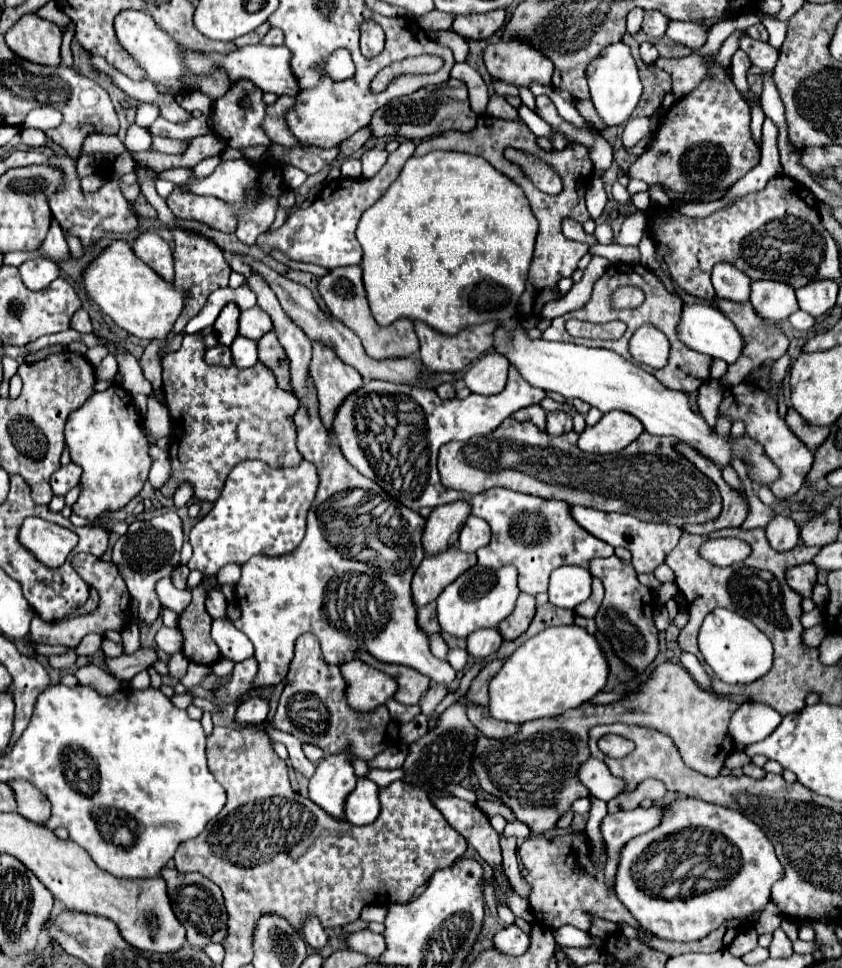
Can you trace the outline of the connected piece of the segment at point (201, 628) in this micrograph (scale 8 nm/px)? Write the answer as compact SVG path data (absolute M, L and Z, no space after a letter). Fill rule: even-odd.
M202 582L190 588L192 602L178 616L178 628L182 632L182 654L194 664L214 664L220 656L216 642L210 636L212 618L204 608L204 598L208 596L210 584Z

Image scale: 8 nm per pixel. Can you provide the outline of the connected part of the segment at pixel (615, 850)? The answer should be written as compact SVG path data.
M636 808L630 812L606 814L600 824L600 832L608 844L608 860L605 867L606 883L612 888L615 882L620 848L634 836L640 836L656 826L660 826L664 808Z

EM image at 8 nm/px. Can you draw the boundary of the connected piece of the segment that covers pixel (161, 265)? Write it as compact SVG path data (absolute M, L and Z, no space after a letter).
M156 232L138 234L136 240L132 242L132 250L142 262L146 262L166 282L174 282L172 248Z

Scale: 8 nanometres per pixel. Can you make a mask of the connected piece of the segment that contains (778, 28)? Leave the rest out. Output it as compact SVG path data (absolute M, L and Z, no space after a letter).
M764 16L762 24L770 24L770 28L766 28L768 34L770 34L770 38L768 38L770 46L780 48L782 42L784 42L784 38L786 38L786 24L780 22L780 20L774 20L772 16Z

